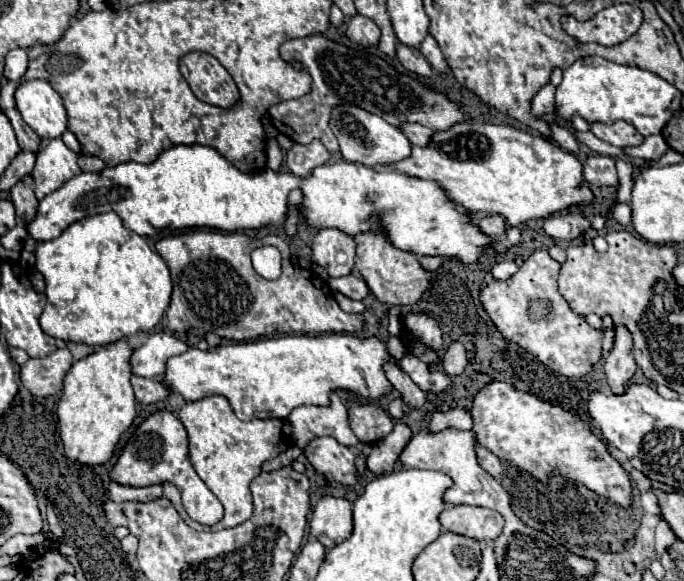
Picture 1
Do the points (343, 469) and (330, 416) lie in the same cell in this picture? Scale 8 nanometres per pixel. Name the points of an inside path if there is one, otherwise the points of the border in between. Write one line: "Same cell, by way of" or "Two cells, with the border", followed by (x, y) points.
Two cells, with the border (309, 444), (310, 440), (322, 436), (331, 436), (338, 440), (340, 444), (344, 444), (344, 446), (355, 446), (359, 442)

